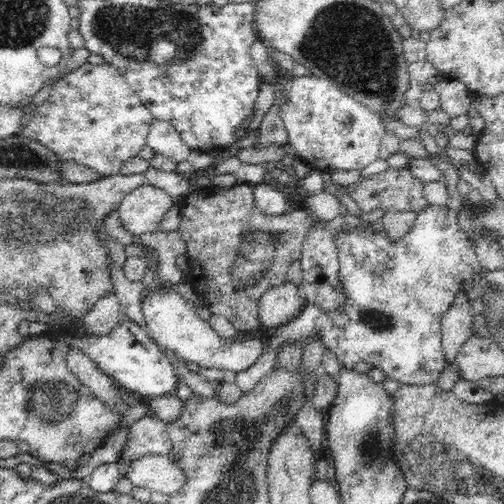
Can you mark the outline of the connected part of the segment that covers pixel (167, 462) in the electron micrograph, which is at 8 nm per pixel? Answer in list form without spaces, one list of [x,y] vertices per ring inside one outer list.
[[[142,456],[132,461],[130,468],[123,471],[134,487],[164,494],[167,498],[180,492],[186,484],[186,471],[180,469],[168,456]]]

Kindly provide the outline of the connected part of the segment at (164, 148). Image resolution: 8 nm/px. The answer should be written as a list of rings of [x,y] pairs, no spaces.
[[[154,119],[146,136],[146,144],[155,153],[163,154],[175,163],[186,162],[193,151],[184,144],[175,126],[165,120]]]

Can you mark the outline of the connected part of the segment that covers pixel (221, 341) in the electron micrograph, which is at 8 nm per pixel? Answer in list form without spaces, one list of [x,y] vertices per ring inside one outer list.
[[[153,285],[150,296],[148,292],[144,302],[141,302],[141,308],[144,315],[143,328],[150,337],[160,343],[162,350],[176,354],[185,363],[194,362],[200,368],[240,373],[259,362],[264,352],[264,342],[255,332],[238,333],[231,339],[219,336],[208,321],[198,317],[196,308],[191,307],[178,292],[167,286]]]

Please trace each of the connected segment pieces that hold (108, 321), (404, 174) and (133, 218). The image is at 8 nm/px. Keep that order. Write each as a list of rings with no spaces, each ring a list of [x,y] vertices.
[[[107,293],[83,316],[86,334],[102,336],[116,328],[120,322],[120,304],[114,293]]]
[[[407,166],[402,170],[394,170],[389,167],[386,171],[372,175],[368,178],[358,180],[354,185],[346,189],[346,193],[356,201],[358,208],[366,214],[374,212],[376,208],[382,206],[386,211],[416,211],[418,214],[425,206],[428,206],[428,201],[424,198],[423,188],[424,183],[412,176]]]
[[[142,185],[120,202],[119,223],[134,236],[160,232],[160,224],[173,205],[172,197],[154,185]]]

